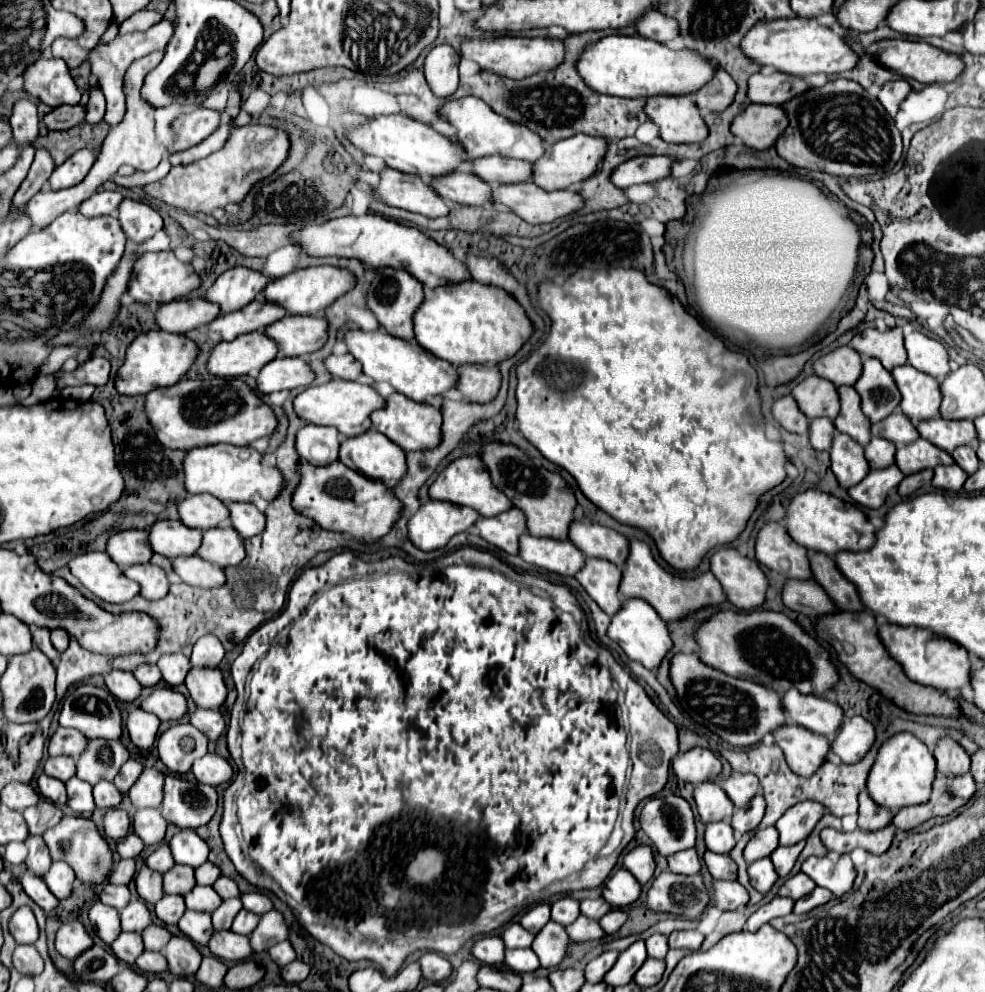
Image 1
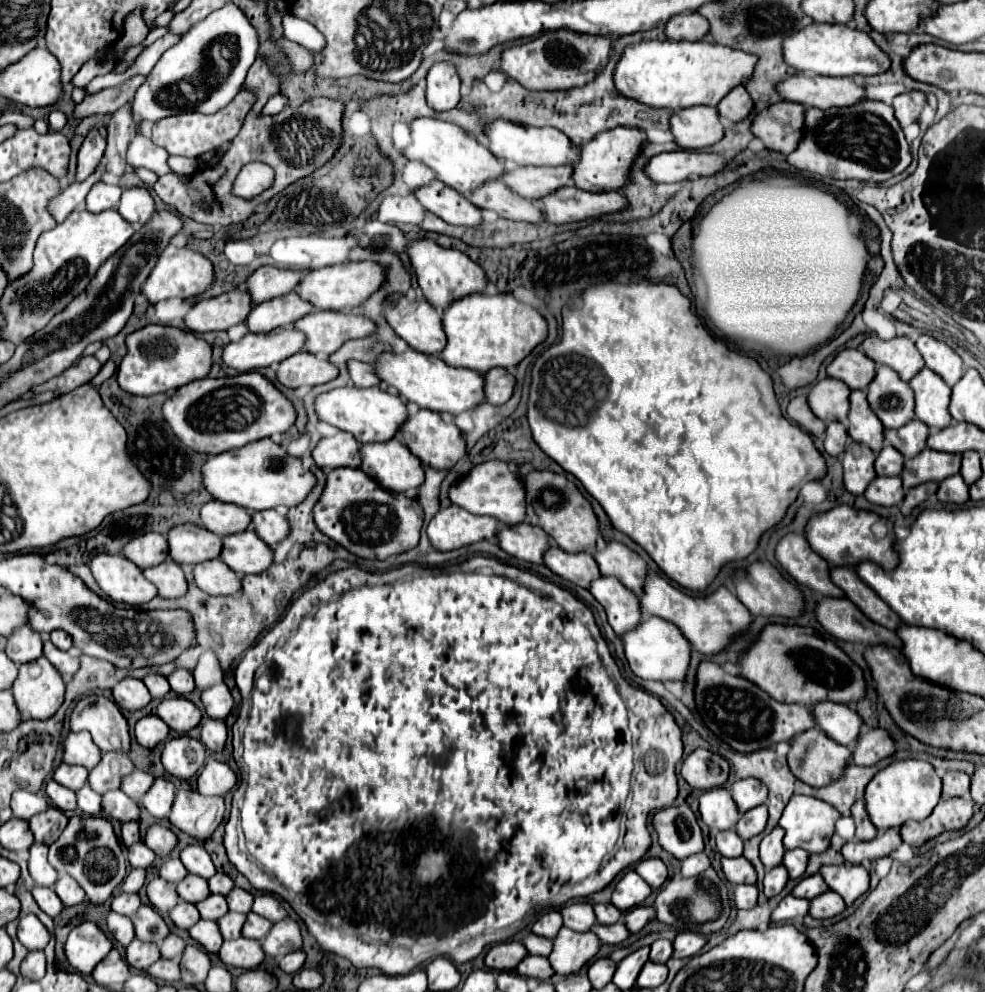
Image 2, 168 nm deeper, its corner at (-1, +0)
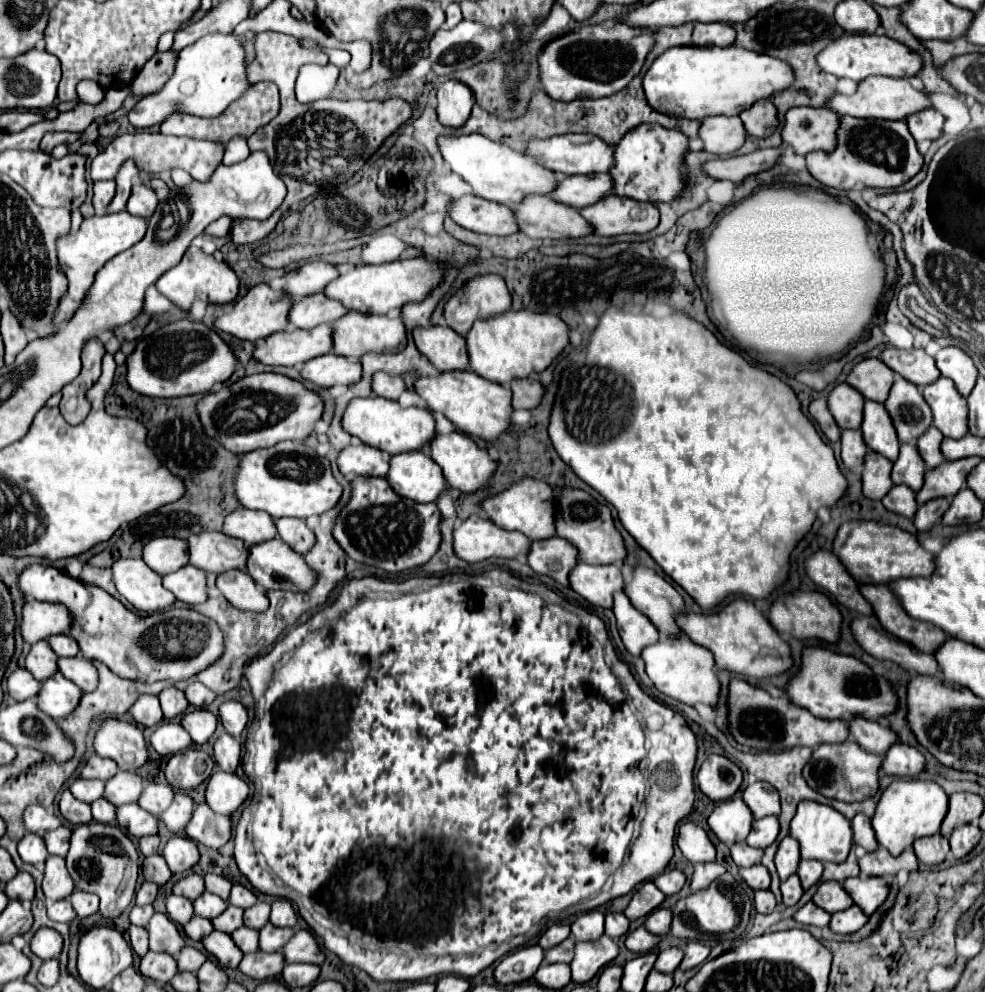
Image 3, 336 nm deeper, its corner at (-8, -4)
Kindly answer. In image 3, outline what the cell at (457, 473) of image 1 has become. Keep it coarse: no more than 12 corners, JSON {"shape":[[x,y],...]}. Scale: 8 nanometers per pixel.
{"shape":[[522,479],[480,505],[532,541],[556,535],[554,491]]}

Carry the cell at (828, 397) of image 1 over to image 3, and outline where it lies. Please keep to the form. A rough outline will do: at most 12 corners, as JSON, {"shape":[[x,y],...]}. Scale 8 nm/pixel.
{"shape":[[836,385],[828,407],[840,429],[860,429],[864,397]]}

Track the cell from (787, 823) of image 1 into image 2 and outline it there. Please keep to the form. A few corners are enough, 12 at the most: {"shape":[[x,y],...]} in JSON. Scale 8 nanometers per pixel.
{"shape":[[795,795],[779,819],[785,849],[823,853],[839,811]]}

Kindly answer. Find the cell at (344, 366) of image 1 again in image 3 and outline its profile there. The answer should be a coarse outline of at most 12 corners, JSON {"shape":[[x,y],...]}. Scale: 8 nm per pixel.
{"shape":[[378,371],[372,389],[396,401],[406,391],[402,377]]}

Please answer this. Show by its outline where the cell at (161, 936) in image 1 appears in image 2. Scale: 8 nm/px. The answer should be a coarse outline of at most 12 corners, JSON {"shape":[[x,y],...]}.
{"shape":[[173,935],[161,941],[161,957],[179,959],[185,941]]}

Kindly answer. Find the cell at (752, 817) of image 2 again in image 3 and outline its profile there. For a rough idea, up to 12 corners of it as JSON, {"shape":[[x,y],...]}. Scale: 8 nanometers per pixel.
{"shape":[[778,817],[756,819],[748,845],[766,849],[778,837]]}

